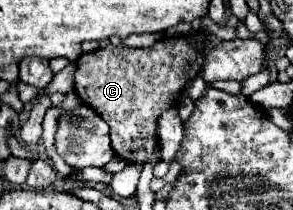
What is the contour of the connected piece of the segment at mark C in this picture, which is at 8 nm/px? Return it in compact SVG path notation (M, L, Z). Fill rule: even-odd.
M188 36L162 38L152 48L106 46L106 48L98 48L96 52L82 54L76 60L76 90L74 92L80 96L80 100L86 106L96 110L102 116L102 120L108 122L112 148L120 158L124 158L132 164L140 164L140 166L144 166L146 162L152 160L154 152L158 150L158 138L156 138L158 116L170 108L170 102L176 100L176 96L184 90L188 80L198 76L202 62L204 62L204 50L206 50L206 46L212 46L212 44L220 44L220 40L214 36L206 36L202 40L202 48L200 48L200 44L196 44Z

